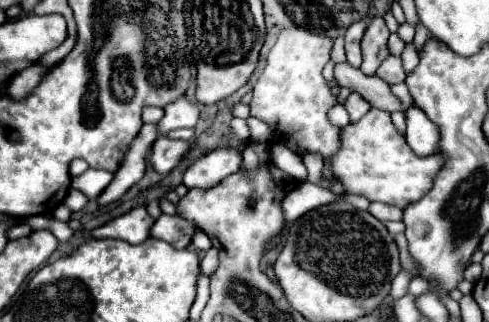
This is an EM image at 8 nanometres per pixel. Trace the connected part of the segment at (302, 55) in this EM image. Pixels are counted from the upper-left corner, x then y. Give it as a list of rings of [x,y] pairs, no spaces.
[[[283,29],[269,51],[267,67],[253,87],[251,117],[265,121],[273,129],[273,143],[285,143],[293,153],[321,153],[325,159],[339,147],[339,127],[331,125],[327,111],[335,97],[321,71],[329,61],[333,41],[307,33],[305,29]]]

